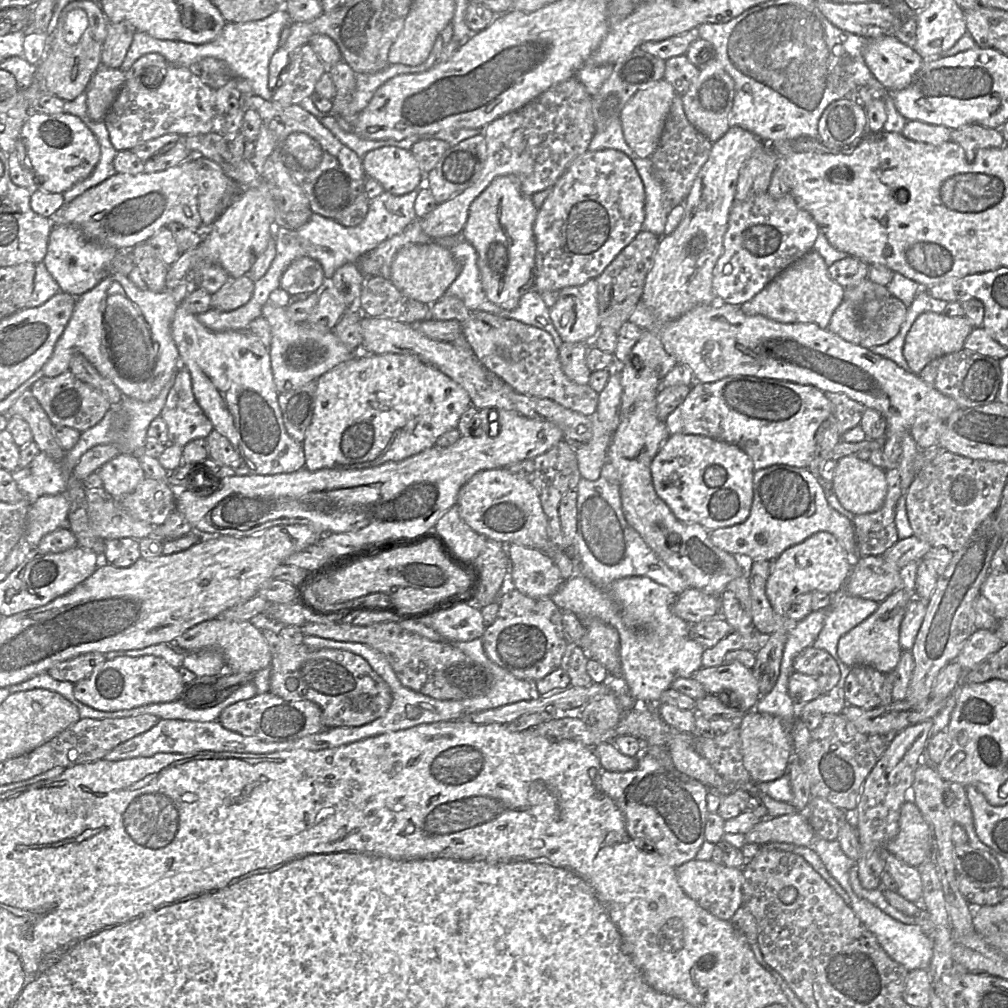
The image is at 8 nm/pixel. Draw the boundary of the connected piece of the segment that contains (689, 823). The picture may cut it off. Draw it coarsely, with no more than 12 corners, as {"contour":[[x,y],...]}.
{"contour":[[646,753],[601,790],[675,869],[705,841],[709,788]]}

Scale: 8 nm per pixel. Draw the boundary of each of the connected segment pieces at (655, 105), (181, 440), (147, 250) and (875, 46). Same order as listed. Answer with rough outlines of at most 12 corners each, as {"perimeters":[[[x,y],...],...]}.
{"perimeters":[[[663,78],[637,91],[619,119],[638,157],[655,151],[676,94]],[[190,372],[172,379],[160,417],[169,444],[214,430],[195,399]],[[146,241],[134,246],[134,265],[146,289],[163,292],[169,266]],[[892,35],[868,39],[863,57],[891,91],[924,62]]]}

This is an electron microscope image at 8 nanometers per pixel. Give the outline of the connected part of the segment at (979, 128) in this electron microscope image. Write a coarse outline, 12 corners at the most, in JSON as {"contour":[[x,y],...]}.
{"contour":[[980,124],[951,130],[972,161],[981,148],[1006,144],[1000,129]]}

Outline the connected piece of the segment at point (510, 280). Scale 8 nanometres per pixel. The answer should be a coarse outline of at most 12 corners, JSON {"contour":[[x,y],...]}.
{"contour":[[515,176],[474,200],[462,238],[506,311],[535,288],[538,208]]}

